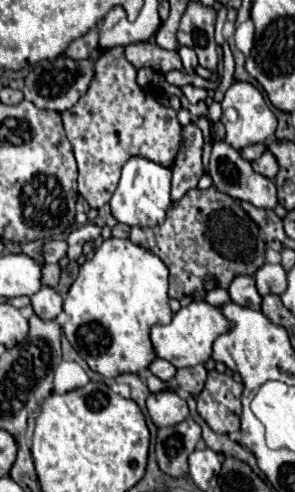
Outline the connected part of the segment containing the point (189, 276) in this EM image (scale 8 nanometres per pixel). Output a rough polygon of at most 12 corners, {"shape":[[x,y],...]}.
{"shape":[[214,185],[130,241],[170,269],[170,297],[228,289],[264,265],[264,239]]}

